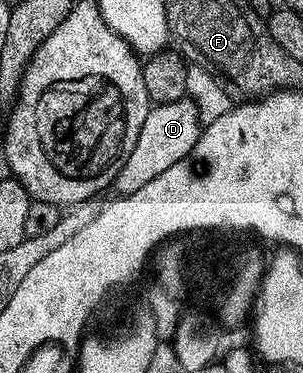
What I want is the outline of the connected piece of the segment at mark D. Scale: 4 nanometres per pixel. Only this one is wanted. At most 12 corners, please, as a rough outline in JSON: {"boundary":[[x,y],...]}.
{"boundary":[[188,97],[151,107],[115,191],[139,191],[195,147]]}

